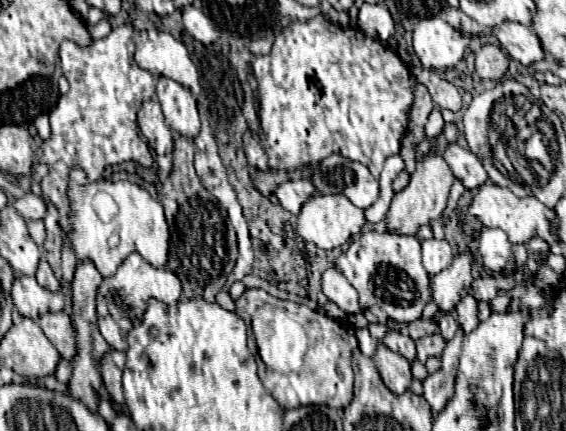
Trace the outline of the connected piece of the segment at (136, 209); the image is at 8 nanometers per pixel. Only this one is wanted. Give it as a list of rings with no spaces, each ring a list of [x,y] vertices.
[[[77,169],[71,171],[71,185],[67,191],[71,209],[69,209],[67,221],[63,223],[63,231],[73,241],[77,257],[91,259],[103,277],[109,277],[111,273],[115,273],[115,269],[123,263],[123,259],[131,255],[133,251],[137,251],[151,265],[165,267],[167,255],[169,255],[169,227],[163,215],[163,205],[157,199],[153,199],[143,187],[133,185],[129,181],[105,183],[103,191],[115,199],[119,213],[111,221],[101,221],[99,215],[95,215],[93,205],[89,201],[93,197],[85,197],[89,191],[91,193],[95,191],[93,183],[85,181],[83,185],[77,185],[75,173]]]

